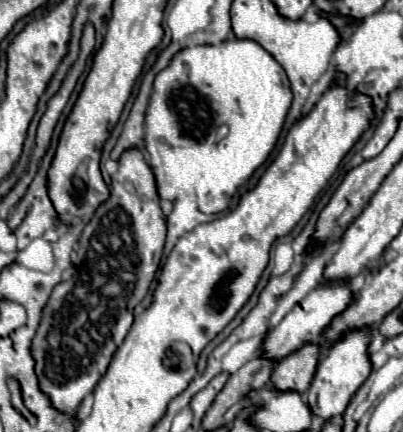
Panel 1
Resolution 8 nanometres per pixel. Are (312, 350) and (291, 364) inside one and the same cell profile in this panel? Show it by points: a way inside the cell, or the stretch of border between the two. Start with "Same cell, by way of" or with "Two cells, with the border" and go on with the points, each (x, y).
Same cell, by way of (302, 359)

